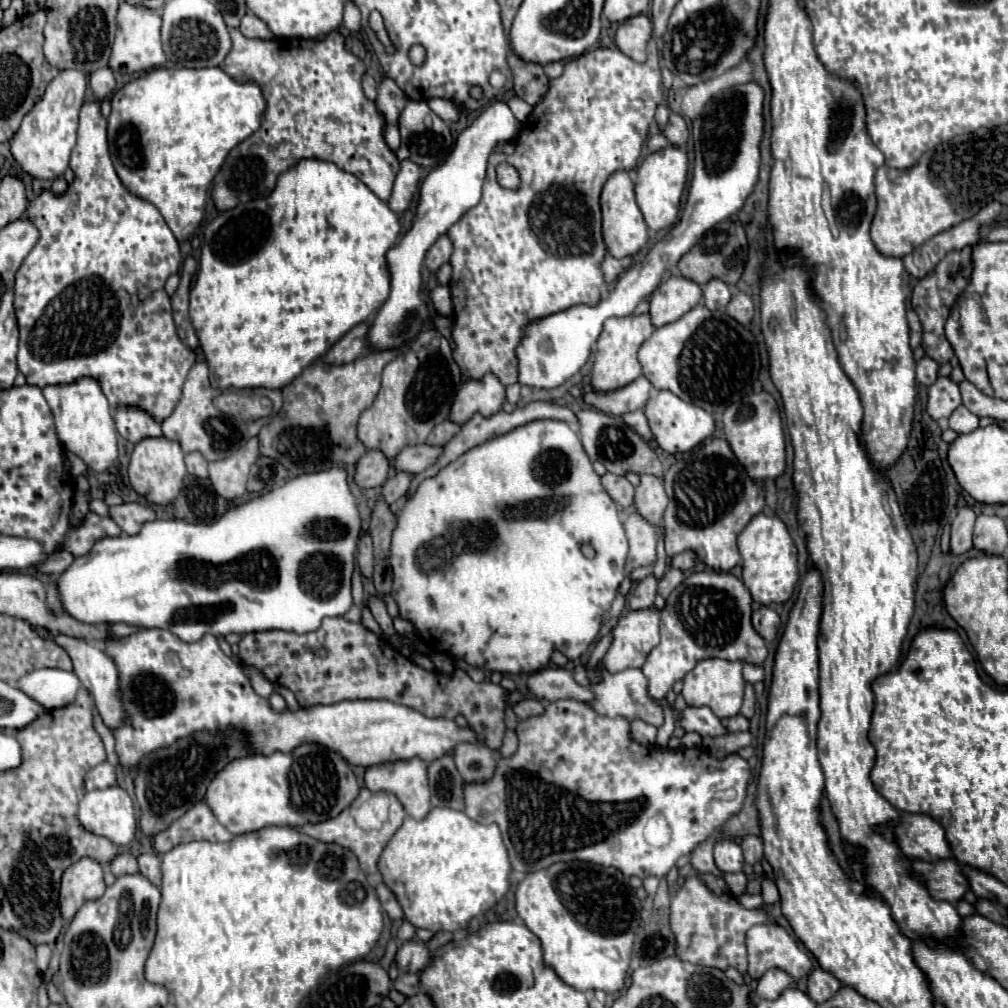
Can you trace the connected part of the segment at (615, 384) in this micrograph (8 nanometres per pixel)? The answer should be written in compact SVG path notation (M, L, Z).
M626 316L626 318L610 318L604 324L604 330L598 338L598 348L596 348L596 358L592 366L592 378L590 386L596 392L612 392L618 388L624 388L626 384L632 384L640 374L642 366L636 358L638 348L642 342L654 332L654 326L650 324L650 316Z

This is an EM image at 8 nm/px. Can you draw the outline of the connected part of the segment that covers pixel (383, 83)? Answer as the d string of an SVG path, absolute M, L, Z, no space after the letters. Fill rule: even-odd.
M384 76L378 84L378 96L374 102L376 102L380 114L384 114L384 118L388 118L388 124L396 124L408 98L404 96L404 92L396 86L396 82L392 78Z

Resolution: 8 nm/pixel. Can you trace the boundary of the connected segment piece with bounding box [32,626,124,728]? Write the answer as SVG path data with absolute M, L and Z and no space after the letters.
M32 626L42 638L48 638L50 642L56 642L60 648L66 650L66 654L70 656L72 664L74 664L74 672L78 674L82 686L92 694L94 698L94 704L96 704L96 710L100 712L104 724L108 728L116 728L120 726L124 714L122 714L122 706L120 706L120 696L118 696L118 672L116 672L116 666L112 662L110 656L104 654L102 646L100 644L94 644L94 642L86 642L82 638L68 638L66 634L48 634L48 630L40 630L40 626Z

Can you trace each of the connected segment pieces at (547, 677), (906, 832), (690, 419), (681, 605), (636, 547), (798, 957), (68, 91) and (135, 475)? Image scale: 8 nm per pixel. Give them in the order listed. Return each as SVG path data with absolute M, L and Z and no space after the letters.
M546 668L530 674L528 688L532 694L546 702L556 702L562 698L572 698L576 702L590 704L594 700L594 692L588 686L582 686L574 680L572 670L566 668Z
M902 812L900 824L892 828L900 850L908 858L920 858L922 862L938 862L950 856L944 828L926 814Z
M660 390L654 398L650 398L644 406L644 414L648 418L654 440L658 442L658 446L664 452L670 452L670 454L688 452L694 446L698 446L700 442L704 442L706 438L710 438L714 432L714 420L708 412L704 412L702 408L698 408L694 404L680 400L676 394L668 392L668 390Z
M696 572L688 576L674 592L668 596L666 606L660 612L660 644L648 654L642 672L648 678L648 694L654 702L664 700L666 694L672 690L672 684L678 680L684 680L684 676L700 662L700 658L724 658L730 662L744 662L762 666L762 662L768 656L764 638L756 634L750 622L752 614L752 598L748 588L730 572Z
M632 512L624 520L624 530L626 530L628 544L630 544L626 574L630 574L638 566L654 564L654 560L656 560L656 538L658 538L656 526L648 524L640 514Z
M752 926L746 934L748 946L748 974L756 980L764 970L780 968L792 978L800 980L812 968L810 956L802 952L792 936L782 926Z
M62 70L46 88L42 100L24 116L20 130L10 140L10 152L26 174L38 180L56 180L68 168L70 152L76 146L78 110L86 94L86 74Z
M144 438L134 446L134 452L130 456L130 468L128 468L128 478L132 488L148 500L148 504L154 506L166 506L172 504L182 490L186 476L186 466L184 466L184 452L178 442L166 440L166 438Z

